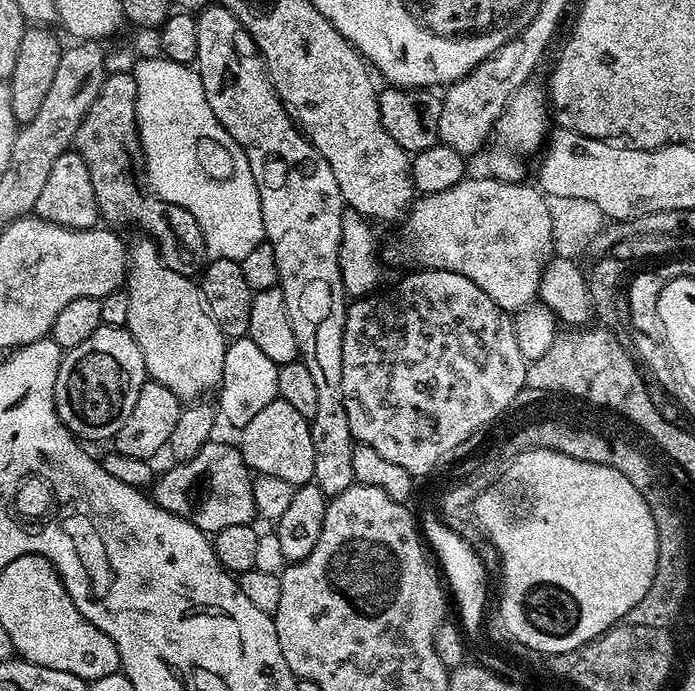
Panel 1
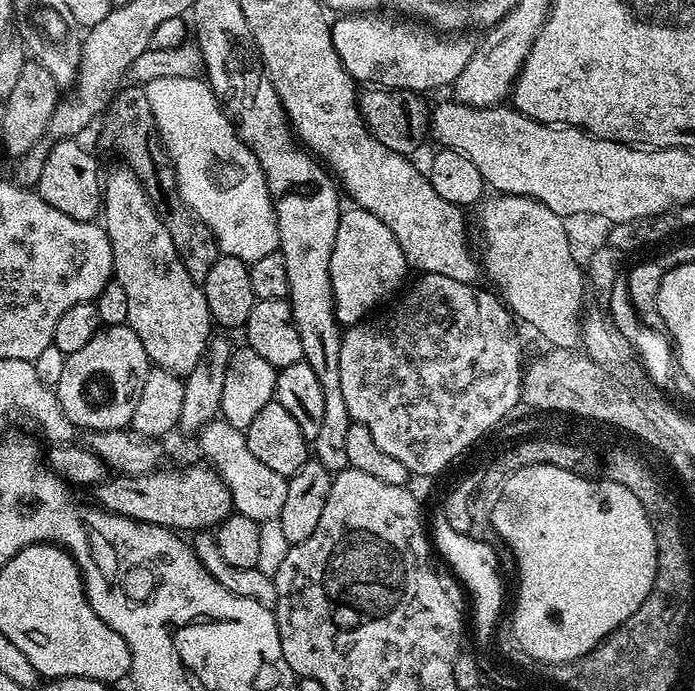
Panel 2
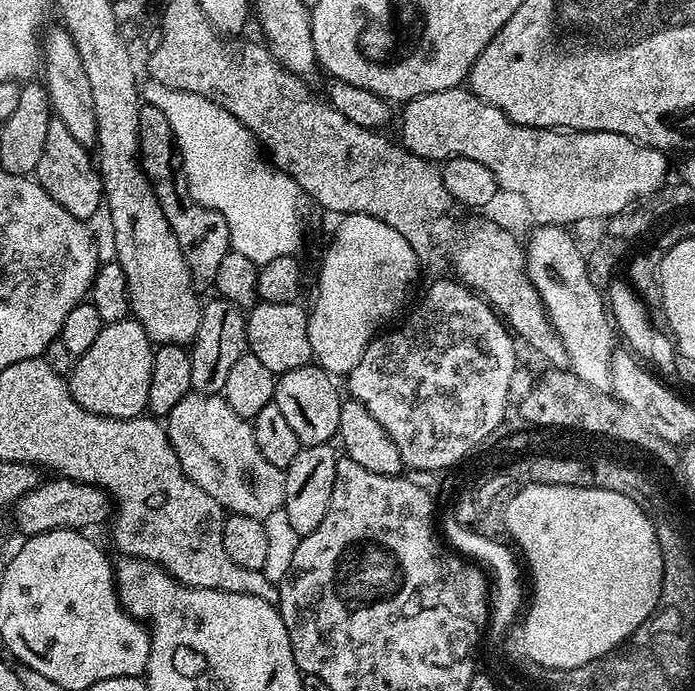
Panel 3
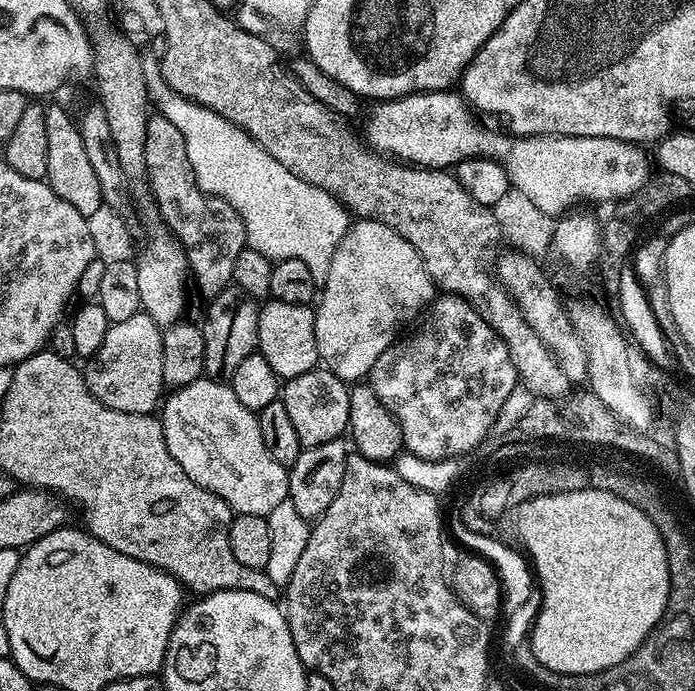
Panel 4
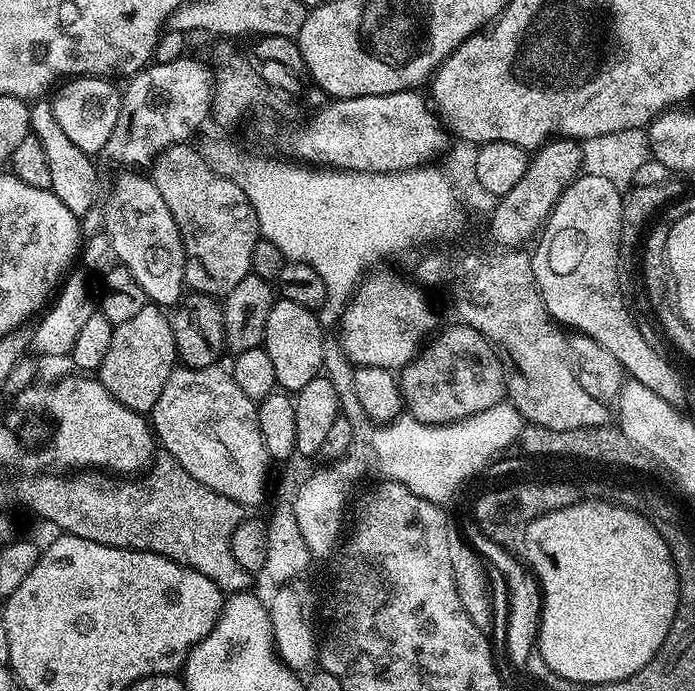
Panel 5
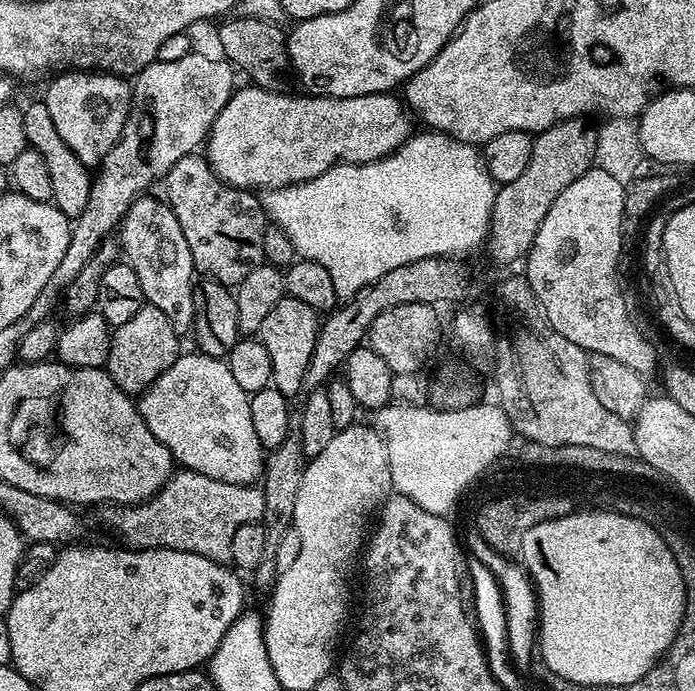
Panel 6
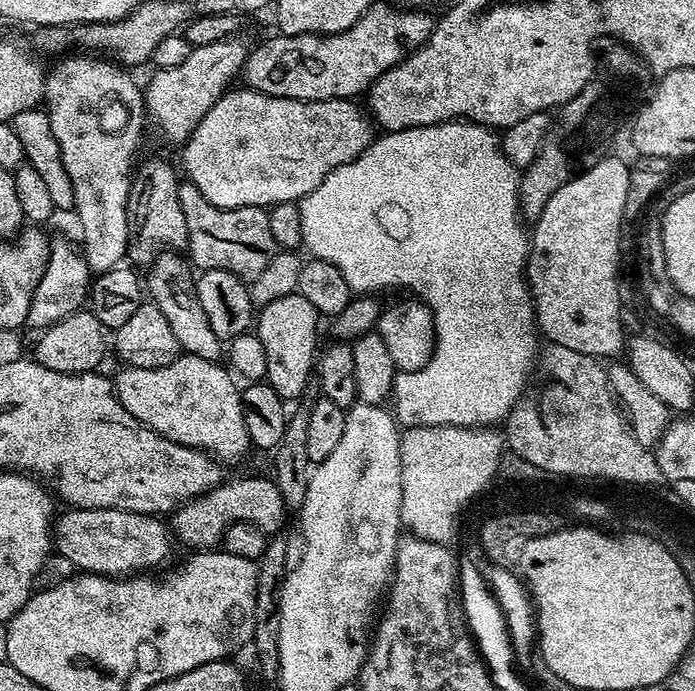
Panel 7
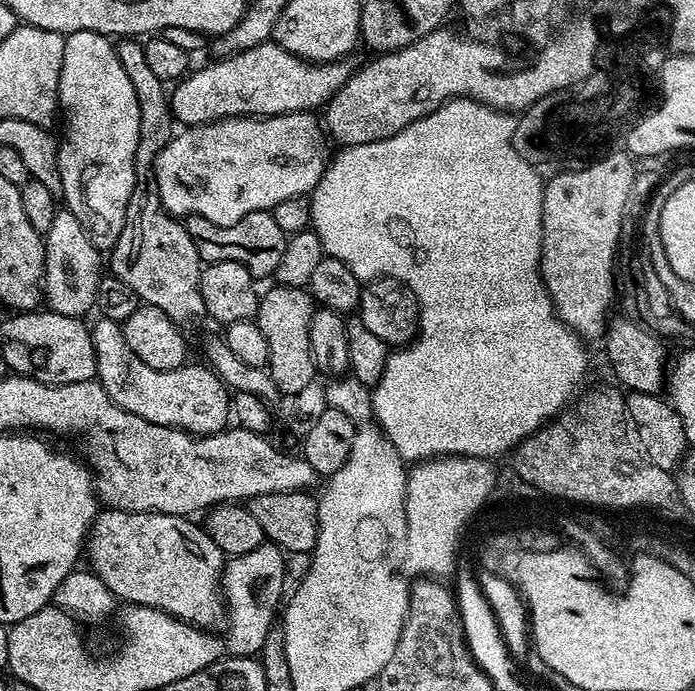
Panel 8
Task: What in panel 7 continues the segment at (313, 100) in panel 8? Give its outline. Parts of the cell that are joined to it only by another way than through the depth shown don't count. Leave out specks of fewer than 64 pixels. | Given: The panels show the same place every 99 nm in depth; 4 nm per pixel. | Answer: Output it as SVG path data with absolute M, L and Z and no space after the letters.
M380 2L373 3L372 7L366 10L366 14L362 14L362 18L358 18L358 22L354 22L354 26L350 26L350 30L342 30L341 32L339 32L338 34L334 34L333 36L315 36L314 34L298 34L297 36L282 36L279 34L273 35L273 40L264 40L261 42L260 45L257 46L257 48L255 45L255 47L253 47L251 51L249 51L248 61L244 64L244 70L242 73L243 83L247 85L247 87L255 90L255 92L261 92L262 94L266 94L267 96L277 96L278 98L294 98L295 100L352 100L353 98L356 98L356 95L358 95L359 92L360 95L367 93L369 86L371 86L373 82L375 82L375 80L379 78L379 76L381 76L382 74L386 74L386 70L390 70L391 68L393 68L393 66L395 66L395 64L401 64L402 61L404 61L404 59L408 57L412 52L416 52L417 50L419 50L419 48L423 48L425 42L427 42L427 40L430 38L430 34L432 33L434 27L433 17L428 17L427 15L429 13L427 11L397 8L391 3L388 4L380 4Z

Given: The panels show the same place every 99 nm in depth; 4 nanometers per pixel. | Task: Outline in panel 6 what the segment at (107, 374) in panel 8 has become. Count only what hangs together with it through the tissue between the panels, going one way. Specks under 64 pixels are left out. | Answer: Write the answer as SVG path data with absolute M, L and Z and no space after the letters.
M199 350L185 351L177 356L174 366L170 366L170 370L166 370L157 378L148 388L147 392L139 397L138 407L142 418L146 422L146 426L150 426L150 434L154 434L154 438L158 438L158 442L162 442L162 446L166 446L170 450L173 461L180 468L189 468L198 474L206 474L206 478L218 478L218 482L234 482L235 484L256 484L264 475L266 449L258 442L258 433L254 431L254 421L250 414L250 402L248 401L249 393L242 390L242 386L238 386L234 374L230 374L227 363L223 359L215 356L205 356Z

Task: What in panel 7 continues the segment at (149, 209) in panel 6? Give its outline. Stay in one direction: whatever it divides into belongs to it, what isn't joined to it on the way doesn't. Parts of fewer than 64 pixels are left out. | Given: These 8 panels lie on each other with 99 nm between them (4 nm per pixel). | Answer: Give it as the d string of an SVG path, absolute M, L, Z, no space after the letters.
M165 250L151 261L152 269L146 272L146 292L151 303L162 310L166 322L170 322L170 330L174 330L174 338L178 338L181 353L219 361L222 356L222 342L214 330L210 330L210 321L198 302L196 281L193 273L188 273L190 264L183 255L172 250Z

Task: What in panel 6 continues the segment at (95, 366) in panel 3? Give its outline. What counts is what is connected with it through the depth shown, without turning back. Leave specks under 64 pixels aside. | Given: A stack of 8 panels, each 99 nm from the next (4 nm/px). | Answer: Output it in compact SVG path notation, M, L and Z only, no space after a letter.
M145 303L134 318L112 328L112 341L106 371L114 378L121 390L129 394L143 394L149 386L170 366L174 366L177 356L181 355L181 337L174 330L170 318L158 310L158 306Z

